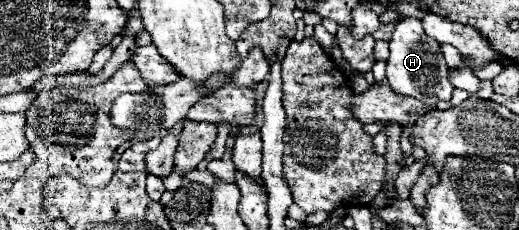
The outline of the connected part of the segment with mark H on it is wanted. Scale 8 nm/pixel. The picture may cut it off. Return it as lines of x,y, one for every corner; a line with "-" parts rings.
404,16
396,22
390,40
390,58
386,64
386,78
396,94
414,96
418,100
432,100
432,104
436,104
436,100
450,100
454,86
448,80
448,66
444,54
436,40
426,36
420,18

